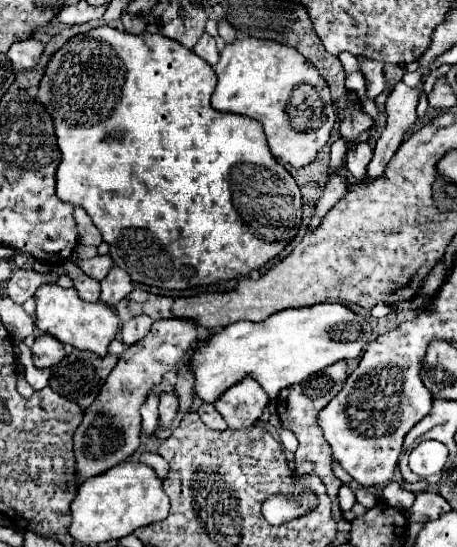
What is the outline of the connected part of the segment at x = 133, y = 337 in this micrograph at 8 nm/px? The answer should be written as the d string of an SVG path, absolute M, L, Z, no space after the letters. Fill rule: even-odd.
M134 317L130 321L126 321L122 325L122 343L124 345L134 345L140 339L144 339L150 331L154 321L150 321L150 317Z

